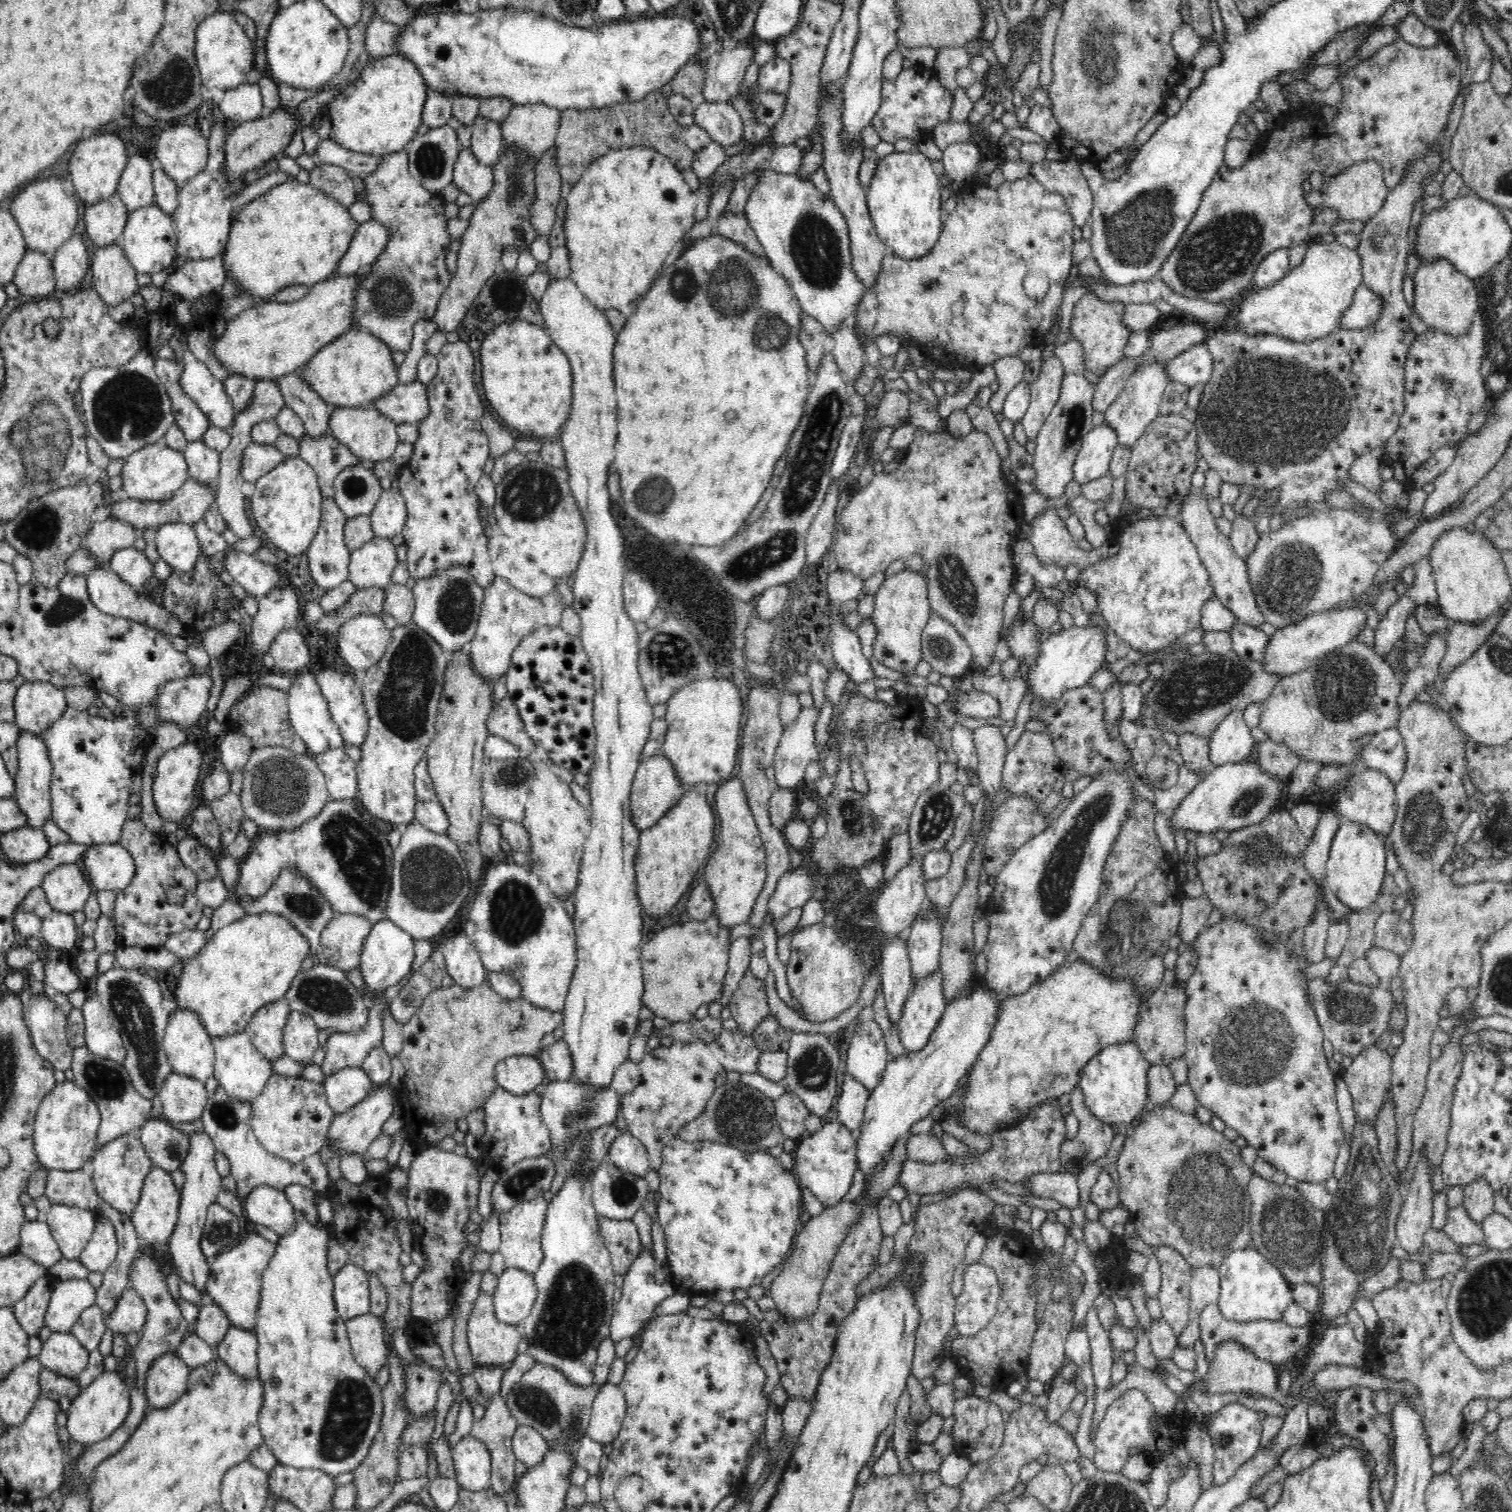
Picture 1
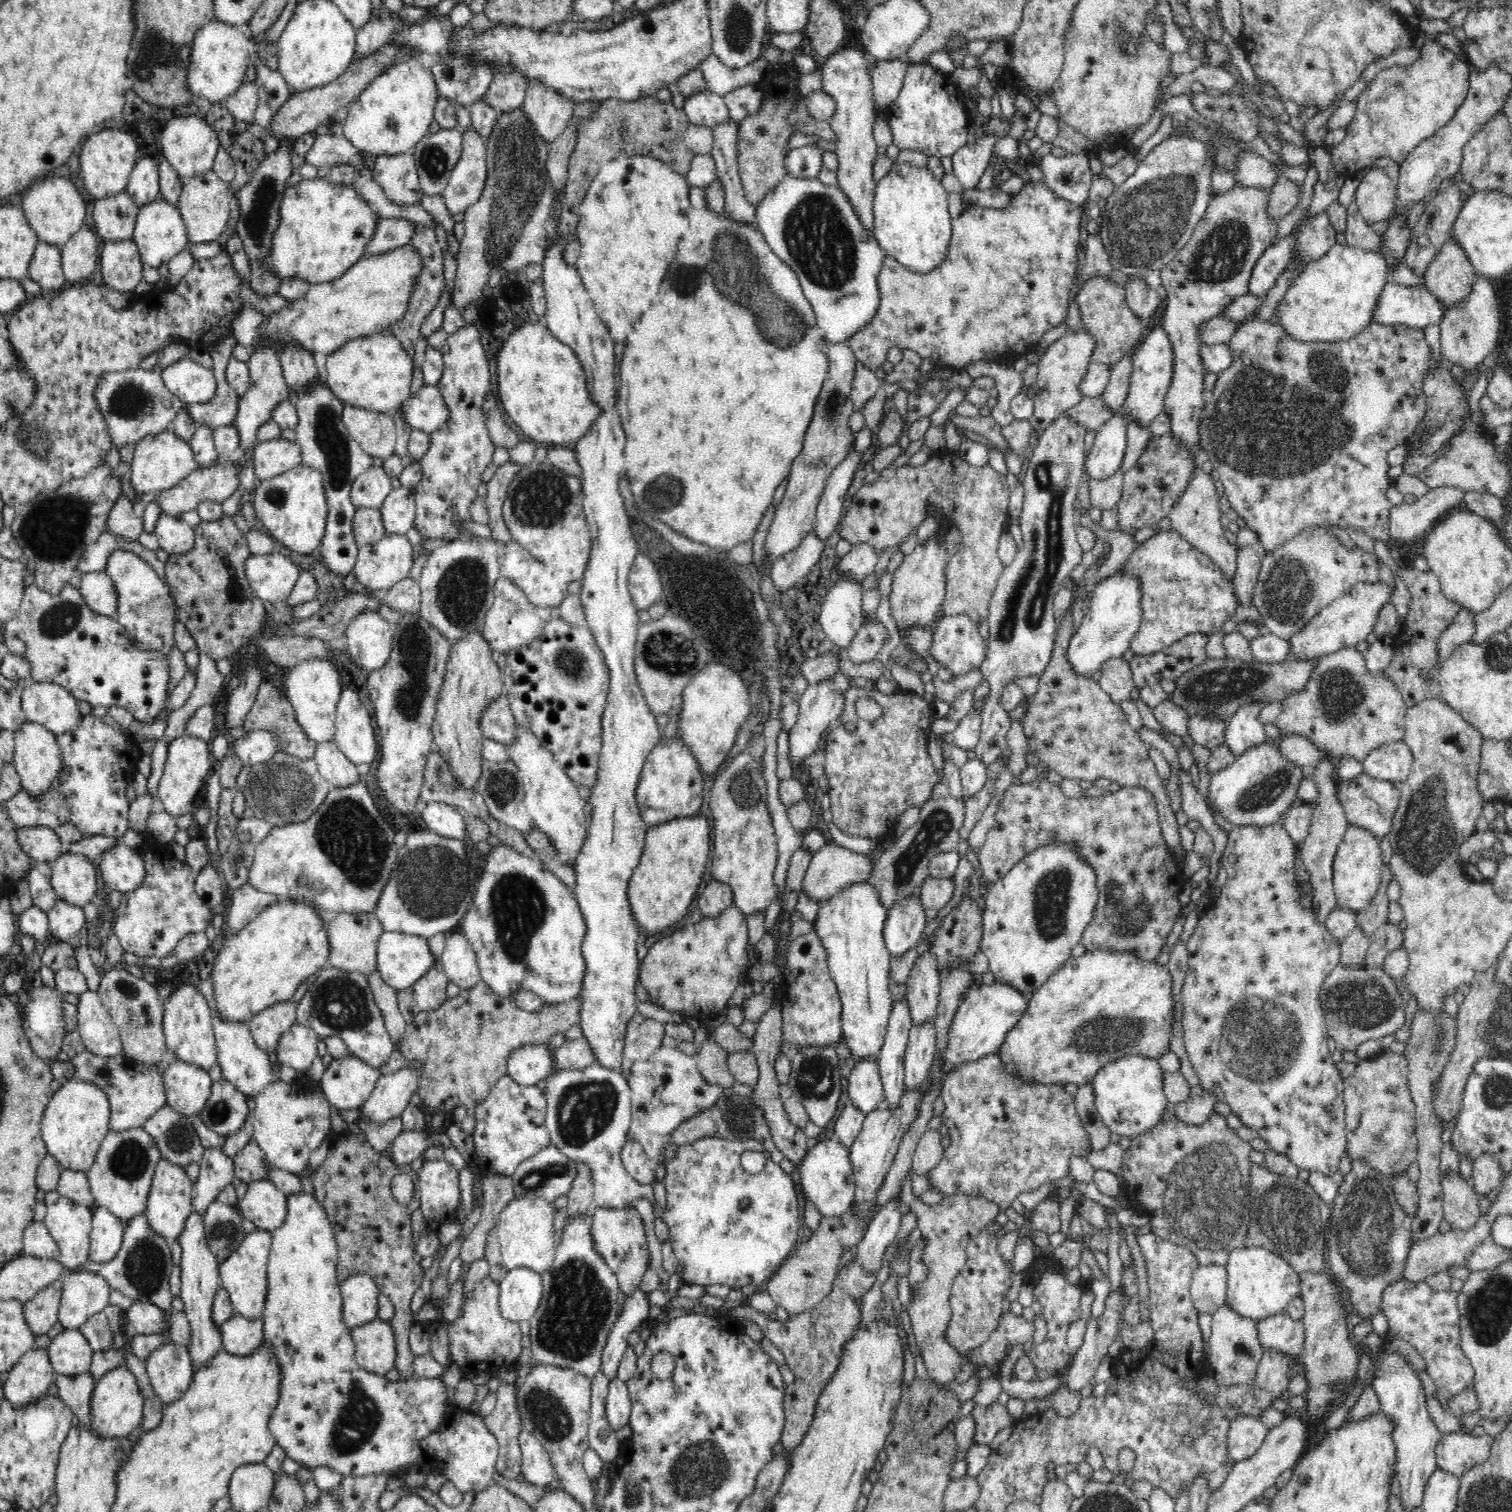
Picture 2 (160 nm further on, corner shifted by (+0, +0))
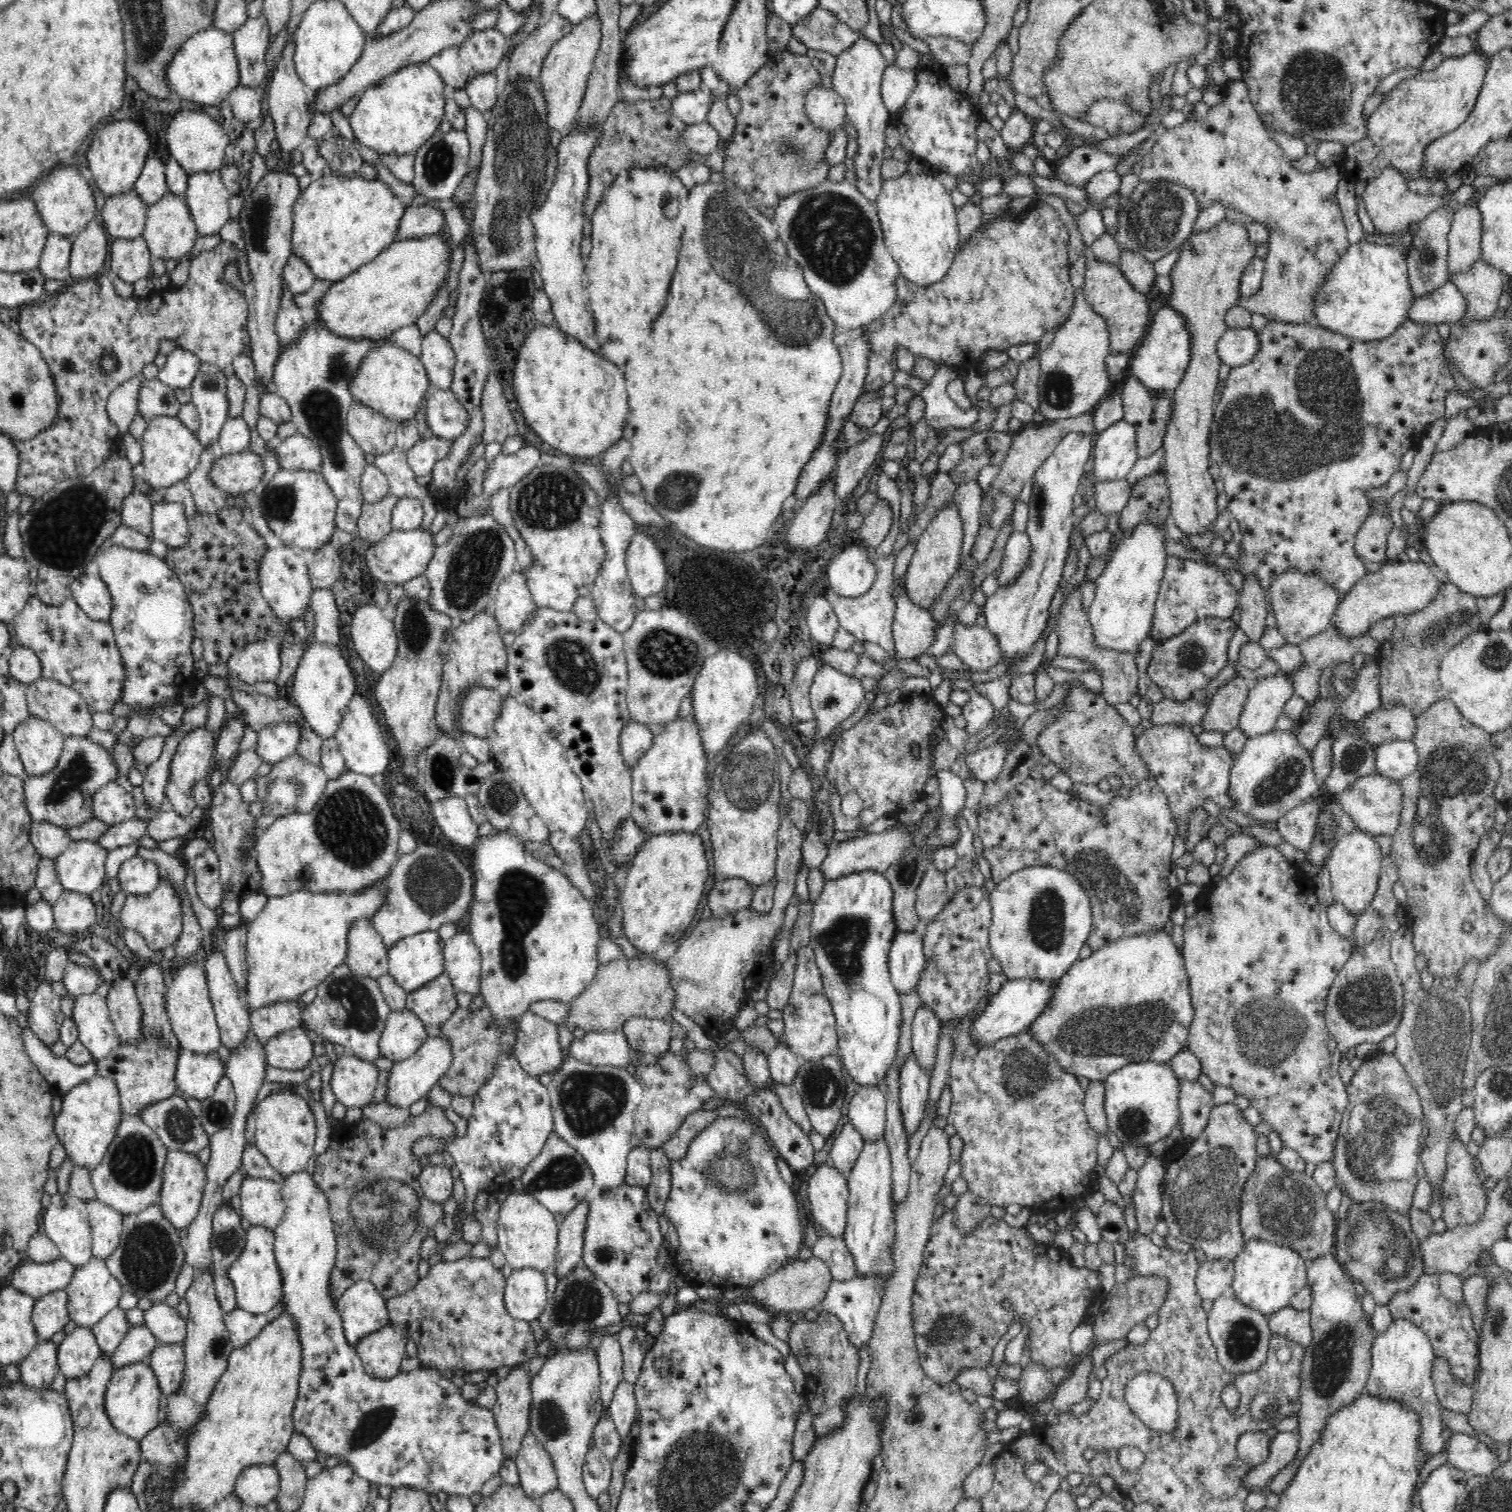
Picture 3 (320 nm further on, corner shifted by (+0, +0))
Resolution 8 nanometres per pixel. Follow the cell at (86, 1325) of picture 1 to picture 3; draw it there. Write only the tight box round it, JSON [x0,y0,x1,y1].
[91,1307,130,1355]

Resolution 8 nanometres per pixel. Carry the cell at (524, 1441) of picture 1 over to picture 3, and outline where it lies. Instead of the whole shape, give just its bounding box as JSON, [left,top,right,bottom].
[513,1433,557,1500]

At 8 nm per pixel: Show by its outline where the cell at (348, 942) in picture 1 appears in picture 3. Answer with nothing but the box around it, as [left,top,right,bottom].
[345,920,387,979]

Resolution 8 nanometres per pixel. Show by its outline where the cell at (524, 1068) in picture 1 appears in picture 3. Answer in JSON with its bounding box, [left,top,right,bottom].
[514,1010,566,1077]

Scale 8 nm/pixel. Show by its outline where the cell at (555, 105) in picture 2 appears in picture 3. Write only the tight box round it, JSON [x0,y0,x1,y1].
[537,9,602,132]

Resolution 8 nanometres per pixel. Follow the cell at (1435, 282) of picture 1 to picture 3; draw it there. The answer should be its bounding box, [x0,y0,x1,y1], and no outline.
[1447,205,1482,282]

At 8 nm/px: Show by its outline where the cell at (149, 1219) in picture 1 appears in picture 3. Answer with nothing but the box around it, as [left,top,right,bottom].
[158,1151,207,1231]

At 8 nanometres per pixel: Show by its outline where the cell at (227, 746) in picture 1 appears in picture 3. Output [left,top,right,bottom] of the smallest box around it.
[256,722,299,766]

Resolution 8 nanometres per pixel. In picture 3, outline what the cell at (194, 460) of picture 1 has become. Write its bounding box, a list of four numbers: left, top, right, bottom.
[191,363,228,448]

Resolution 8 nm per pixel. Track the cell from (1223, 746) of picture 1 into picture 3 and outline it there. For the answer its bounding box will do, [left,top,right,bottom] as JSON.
[1238,672,1295,737]

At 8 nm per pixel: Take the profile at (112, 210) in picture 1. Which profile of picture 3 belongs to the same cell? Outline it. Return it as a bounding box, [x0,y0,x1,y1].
[103,190,149,239]

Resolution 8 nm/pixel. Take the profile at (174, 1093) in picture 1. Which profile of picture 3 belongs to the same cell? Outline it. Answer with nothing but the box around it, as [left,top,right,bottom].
[174,1049,225,1101]

